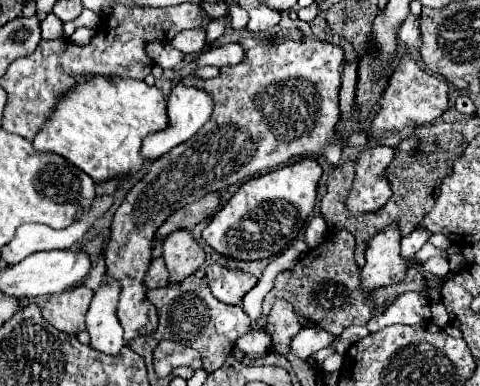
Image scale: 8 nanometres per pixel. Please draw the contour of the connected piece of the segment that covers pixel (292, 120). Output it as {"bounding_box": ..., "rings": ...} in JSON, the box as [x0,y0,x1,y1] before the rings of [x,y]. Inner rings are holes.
{"bounding_box":[104,38,344,342],"rings":[[[242,38],[240,44],[246,50],[246,58],[236,66],[224,66],[220,68],[218,78],[210,78],[200,82],[184,80],[184,84],[198,84],[202,90],[210,92],[214,98],[214,112],[208,124],[192,136],[192,140],[186,140],[184,144],[178,144],[158,160],[150,164],[148,174],[132,186],[124,202],[114,214],[114,222],[110,226],[110,244],[104,250],[106,258],[106,274],[116,278],[122,284],[120,304],[118,304],[118,320],[124,328],[124,340],[130,342],[136,336],[150,336],[156,330],[158,316],[156,308],[150,300],[146,300],[146,284],[144,276],[152,262],[152,248],[154,248],[154,236],[164,224],[172,212],[182,208],[184,204],[196,202],[204,198],[208,192],[220,192],[232,184],[238,184],[254,174],[274,170],[276,166],[288,162],[296,156],[324,156],[332,166],[340,162],[342,156],[342,144],[336,136],[336,124],[340,120],[340,108],[338,108],[338,96],[340,96],[340,84],[342,84],[342,68],[344,68],[344,50],[342,46],[320,42],[312,38],[304,40],[284,40],[280,44],[264,44],[256,38]]]}

